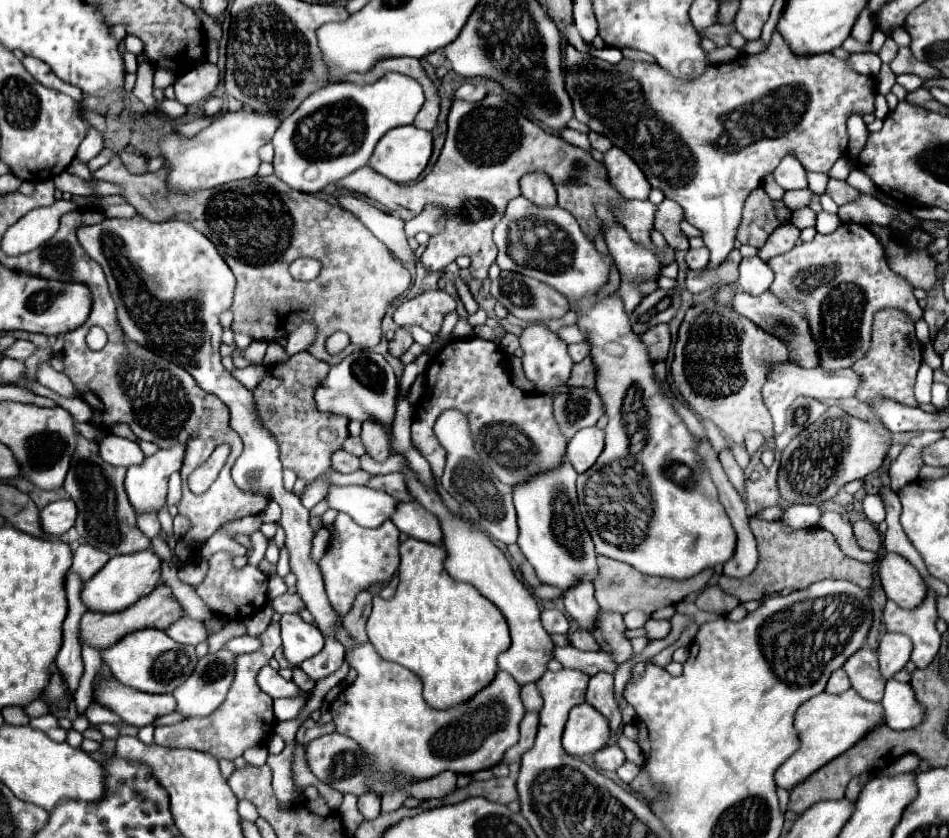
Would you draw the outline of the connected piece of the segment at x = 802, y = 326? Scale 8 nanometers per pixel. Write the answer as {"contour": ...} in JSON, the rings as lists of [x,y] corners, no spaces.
{"contour":[[[738,290],[734,294],[734,304],[732,306],[738,314],[750,318],[764,332],[782,340],[788,348],[788,354],[790,354],[792,362],[796,362],[802,368],[818,368],[820,352],[816,352],[816,340],[812,340],[812,330],[808,328],[808,318],[806,316],[800,316],[800,312],[788,308],[788,304],[784,304],[780,298],[772,296],[772,292],[764,292],[762,296],[750,296],[750,294],[744,294],[744,292]]]}

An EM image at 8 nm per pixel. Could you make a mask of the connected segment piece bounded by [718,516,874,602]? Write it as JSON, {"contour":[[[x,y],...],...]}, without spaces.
{"contour":[[[750,518],[750,528],[758,540],[758,552],[760,560],[754,572],[742,580],[720,576],[718,584],[724,592],[740,598],[740,602],[750,602],[750,600],[762,600],[764,596],[776,594],[784,588],[792,590],[804,590],[810,584],[826,578],[844,578],[852,580],[854,584],[862,588],[872,588],[874,576],[872,576],[872,564],[852,564],[858,560],[852,560],[842,554],[838,542],[834,536],[824,530],[824,528],[808,528],[808,530],[790,530],[784,522],[766,522],[758,518]]]}

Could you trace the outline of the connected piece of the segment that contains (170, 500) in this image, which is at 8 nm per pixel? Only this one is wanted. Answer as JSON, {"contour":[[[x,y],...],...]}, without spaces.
{"contour":[[[179,472],[173,473],[168,482],[168,494],[166,497],[166,506],[177,505],[182,497],[182,485]]]}

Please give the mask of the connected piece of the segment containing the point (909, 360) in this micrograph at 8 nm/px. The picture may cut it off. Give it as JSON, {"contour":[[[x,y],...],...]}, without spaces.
{"contour":[[[880,310],[874,316],[872,324],[872,342],[866,352],[866,356],[856,362],[852,368],[858,372],[860,388],[856,390],[856,398],[862,402],[872,402],[874,398],[894,398],[896,402],[902,402],[906,406],[918,406],[918,400],[914,398],[914,382],[916,382],[916,372],[922,362],[922,344],[920,346],[910,346],[910,344],[920,344],[914,336],[914,320],[906,312],[896,310]]]}

